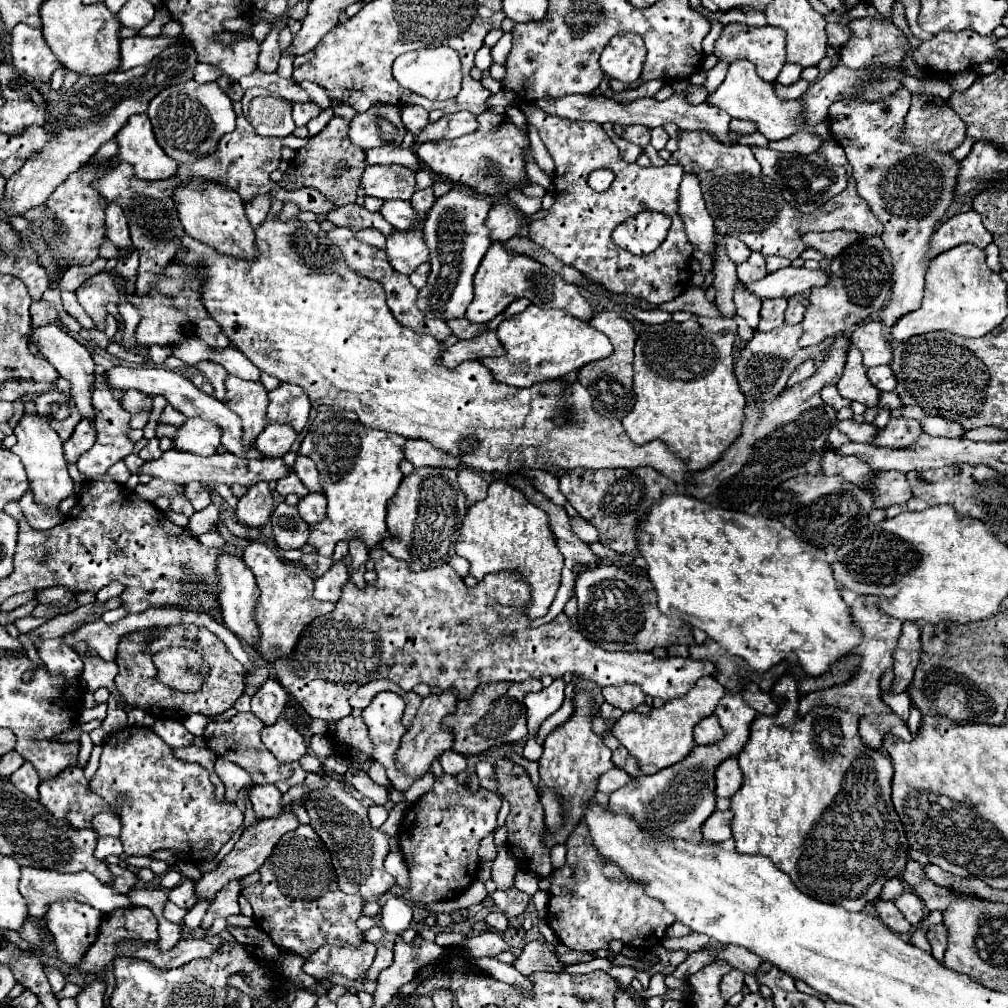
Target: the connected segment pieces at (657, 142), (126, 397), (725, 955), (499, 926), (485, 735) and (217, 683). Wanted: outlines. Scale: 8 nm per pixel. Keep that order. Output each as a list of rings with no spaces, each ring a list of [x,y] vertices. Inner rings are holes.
[[[652,128],[650,136],[652,136],[652,146],[656,150],[662,150],[666,146],[666,142],[668,142],[668,132],[664,128]]]
[[[122,390],[120,392],[120,404],[124,410],[128,410],[130,414],[150,414],[152,412],[152,396],[138,392],[138,390]]]
[[[734,944],[718,950],[718,952],[716,952],[716,958],[726,960],[732,968],[742,970],[744,974],[756,972],[758,966],[760,966],[760,962],[762,962],[754,952],[748,952],[746,948],[740,948],[740,946],[734,946]]]
[[[492,910],[488,916],[486,916],[486,924],[490,928],[494,928],[496,932],[506,932],[508,930],[508,918],[504,912],[498,912],[498,910]]]
[[[538,678],[524,680],[524,682],[494,682],[494,684],[480,684],[474,694],[458,702],[458,708],[452,716],[444,720],[446,728],[454,732],[454,750],[460,754],[480,754],[492,746],[512,744],[526,738],[527,714],[524,710],[524,696],[526,692],[542,690],[542,682]]]
[[[182,624],[182,626],[174,626],[174,628],[166,628],[166,632],[162,634],[162,638],[158,640],[150,640],[150,644],[146,648],[142,648],[142,644],[146,644],[148,634],[146,632],[138,632],[132,636],[126,636],[120,644],[118,644],[118,656],[116,656],[116,664],[120,668],[118,676],[116,676],[116,690],[120,692],[120,696],[124,698],[124,702],[132,708],[140,708],[150,712],[154,718],[160,720],[186,720],[190,714],[222,714],[224,710],[232,708],[234,700],[244,692],[244,666],[228,652],[226,644],[214,636],[208,628],[202,626],[194,626],[194,624]],[[166,646],[186,646],[186,648],[194,648],[198,650],[206,662],[210,664],[210,676],[204,682],[200,692],[194,694],[178,694],[174,690],[170,690],[168,686],[162,686],[156,680],[156,668],[152,664],[152,654],[160,652]]]

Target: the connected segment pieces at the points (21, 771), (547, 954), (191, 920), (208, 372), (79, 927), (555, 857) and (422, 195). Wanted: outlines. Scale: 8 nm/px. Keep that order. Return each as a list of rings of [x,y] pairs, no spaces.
[[[24,762],[12,776],[10,780],[14,782],[14,786],[20,790],[20,792],[26,792],[26,796],[30,796],[32,800],[38,800],[38,772],[36,768],[30,764],[30,762]]]
[[[530,940],[526,942],[522,954],[518,956],[518,960],[514,962],[514,968],[520,974],[532,974],[538,970],[548,970],[548,972],[560,972],[562,964],[556,958],[554,950],[546,944],[546,942],[538,942],[538,940]]]
[[[206,900],[206,902],[200,902],[198,906],[194,906],[194,908],[188,910],[188,914],[186,914],[186,918],[184,918],[184,928],[186,928],[188,932],[192,932],[192,930],[196,930],[196,928],[200,926],[200,922],[202,922],[206,910],[208,910],[208,904],[210,904],[210,902]]]
[[[200,362],[197,368],[212,382],[214,386],[214,398],[226,402],[226,388],[224,388],[224,378],[226,378],[226,370],[216,364],[216,362]]]
[[[54,902],[44,914],[48,930],[54,934],[58,956],[70,966],[78,964],[96,940],[102,912],[82,902]]]
[[[557,844],[551,849],[550,858],[553,869],[560,868],[566,863],[566,847]]]
[[[428,186],[428,188],[424,188],[424,190],[416,190],[414,196],[412,196],[412,200],[410,200],[410,204],[412,204],[416,216],[418,216],[418,218],[424,218],[424,214],[432,208],[434,200],[436,200],[434,188]]]

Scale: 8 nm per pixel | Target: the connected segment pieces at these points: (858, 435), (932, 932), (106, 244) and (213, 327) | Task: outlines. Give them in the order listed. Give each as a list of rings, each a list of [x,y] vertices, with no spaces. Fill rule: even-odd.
[[[840,420],[838,428],[852,440],[852,442],[872,442],[880,428],[876,428],[874,424],[858,424],[854,420]]]
[[[936,924],[928,930],[928,942],[932,946],[932,956],[942,962],[942,956],[944,956],[944,950],[946,950],[946,944],[948,944],[948,930],[944,924]]]
[[[107,236],[104,237],[103,243],[99,249],[99,257],[106,260],[110,258],[119,259],[118,249],[111,243]]]
[[[202,318],[202,320],[194,320],[194,326],[198,326],[198,338],[202,338],[206,344],[216,346],[216,348],[226,348],[230,344],[230,340],[222,334],[222,328],[210,320],[210,318]]]

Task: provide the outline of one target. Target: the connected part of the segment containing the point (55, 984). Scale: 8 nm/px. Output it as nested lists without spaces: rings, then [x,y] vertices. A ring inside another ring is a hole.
[[[50,966],[45,969],[45,972],[48,980],[50,980],[50,984],[52,984],[52,992],[60,992],[64,988],[64,984],[66,984],[62,973],[58,969]]]

